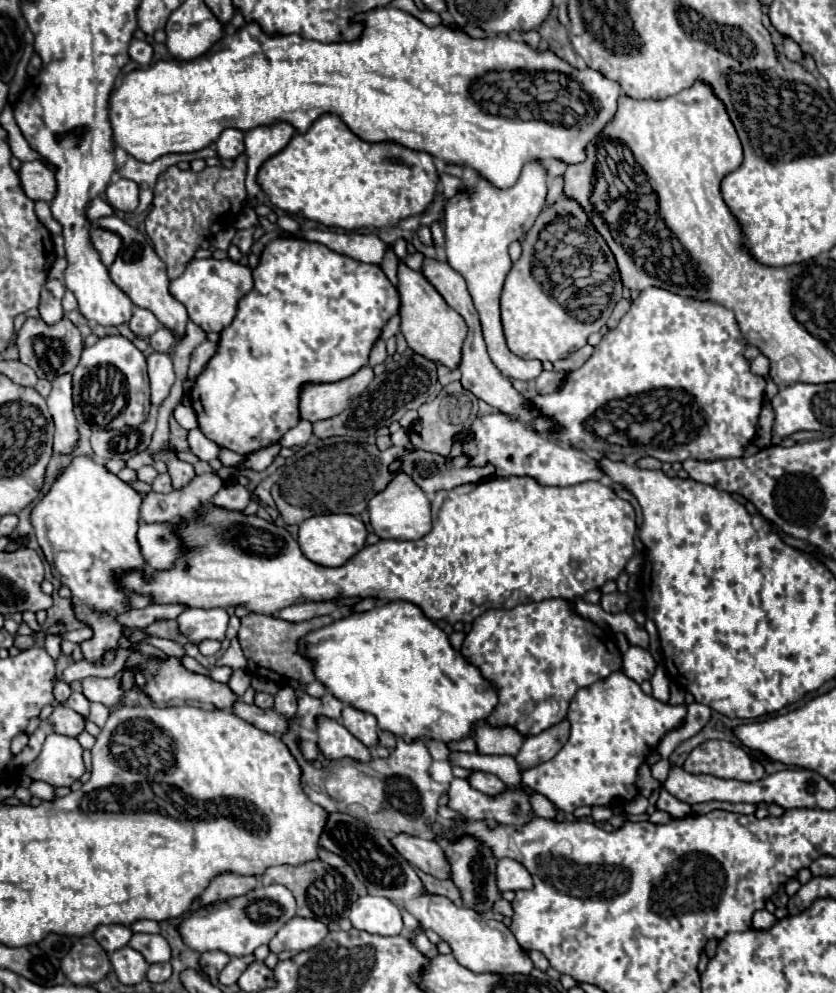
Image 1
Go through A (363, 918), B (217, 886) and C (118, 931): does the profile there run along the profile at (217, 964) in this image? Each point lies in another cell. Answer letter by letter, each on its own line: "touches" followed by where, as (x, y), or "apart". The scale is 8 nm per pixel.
A: apart
B: apart
C: apart

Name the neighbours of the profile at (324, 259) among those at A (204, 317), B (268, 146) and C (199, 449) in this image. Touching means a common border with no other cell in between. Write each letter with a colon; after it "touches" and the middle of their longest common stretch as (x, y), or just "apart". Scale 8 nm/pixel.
A: touches (238, 302)
B: apart
C: touches (208, 437)

